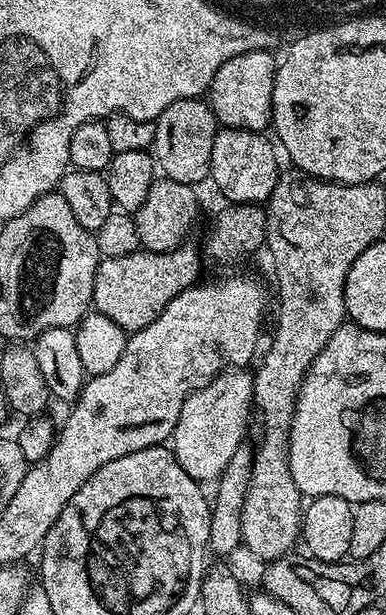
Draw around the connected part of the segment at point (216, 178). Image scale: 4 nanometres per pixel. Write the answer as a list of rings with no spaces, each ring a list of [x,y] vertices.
[[[222,127],[215,134],[215,146],[211,146],[211,184],[214,184],[231,204],[264,205],[275,190],[279,169],[274,141],[260,132],[248,132],[238,128]]]

